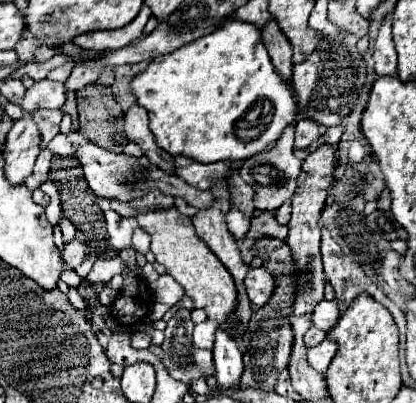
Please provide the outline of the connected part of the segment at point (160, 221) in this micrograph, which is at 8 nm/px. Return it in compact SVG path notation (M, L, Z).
M174 207L170 209L140 209L138 225L152 237L150 251L156 261L166 265L170 275L186 289L186 295L192 297L194 305L208 313L208 319L216 319L218 323L226 321L228 315L236 307L236 285L228 273L228 269L220 263L220 259L196 237L192 219L178 213Z

